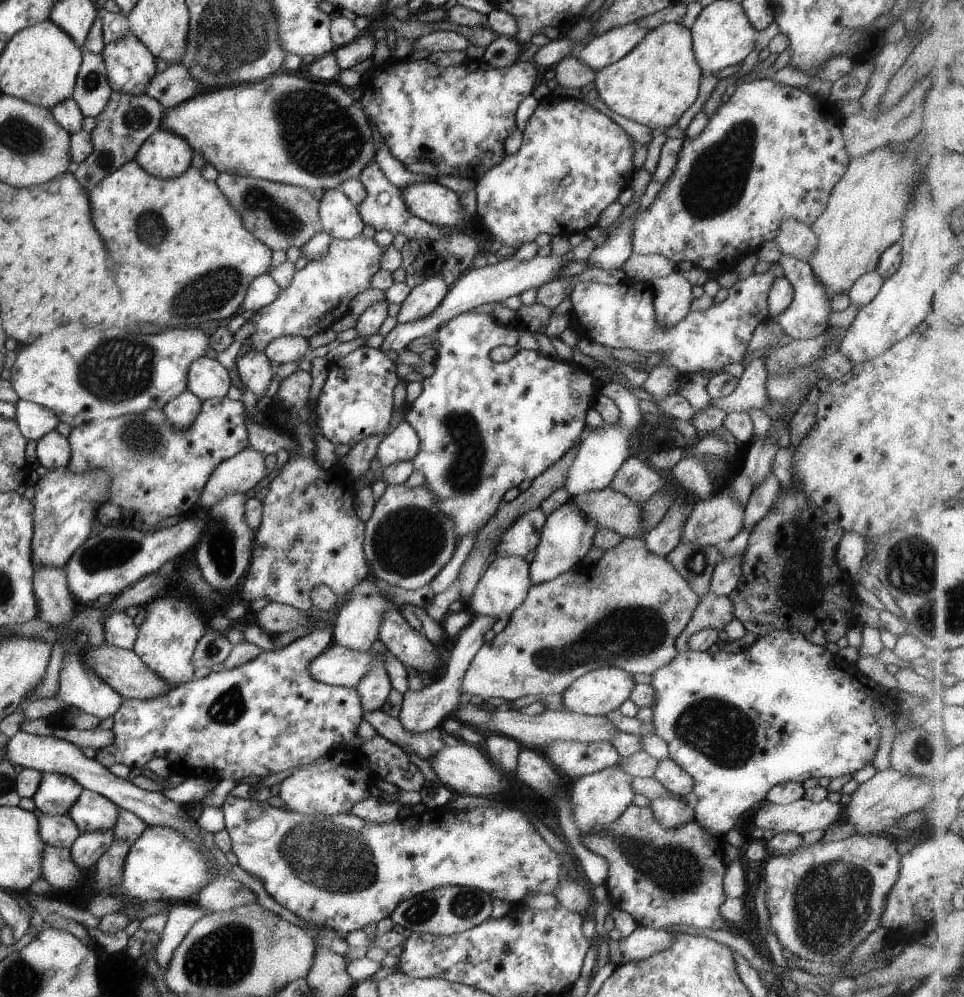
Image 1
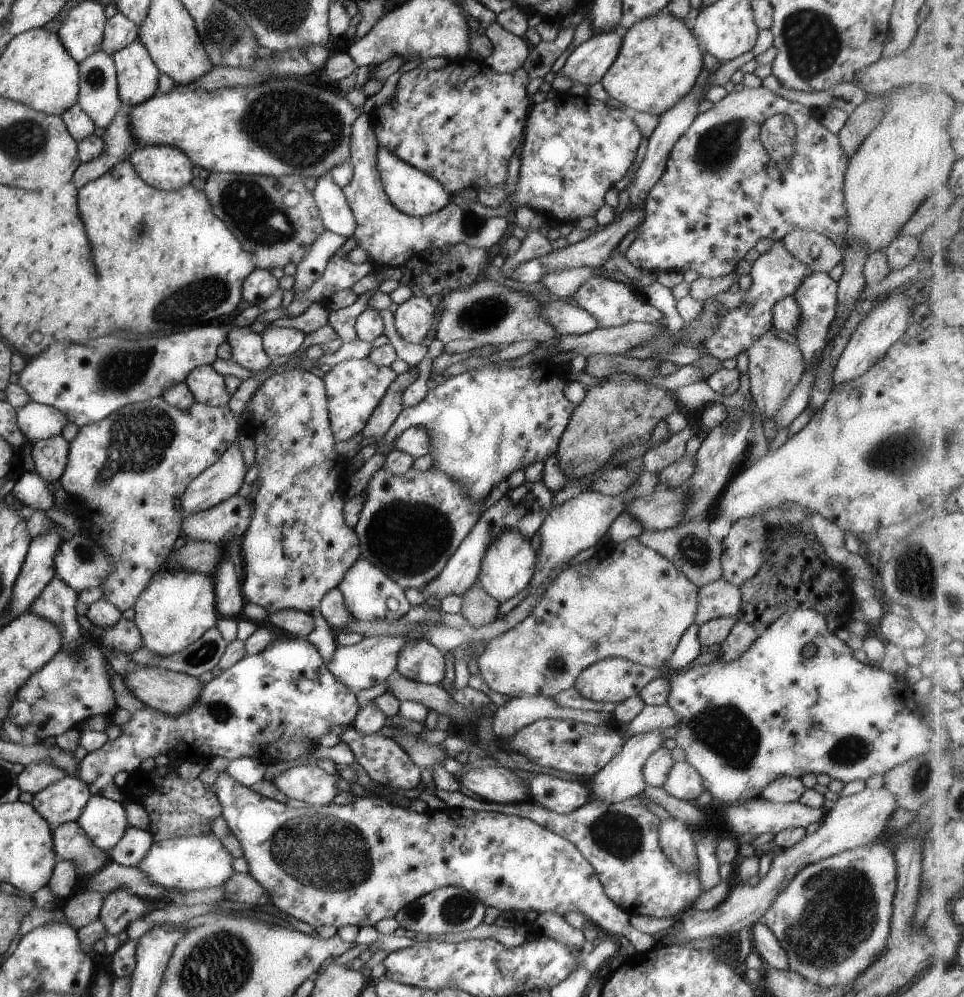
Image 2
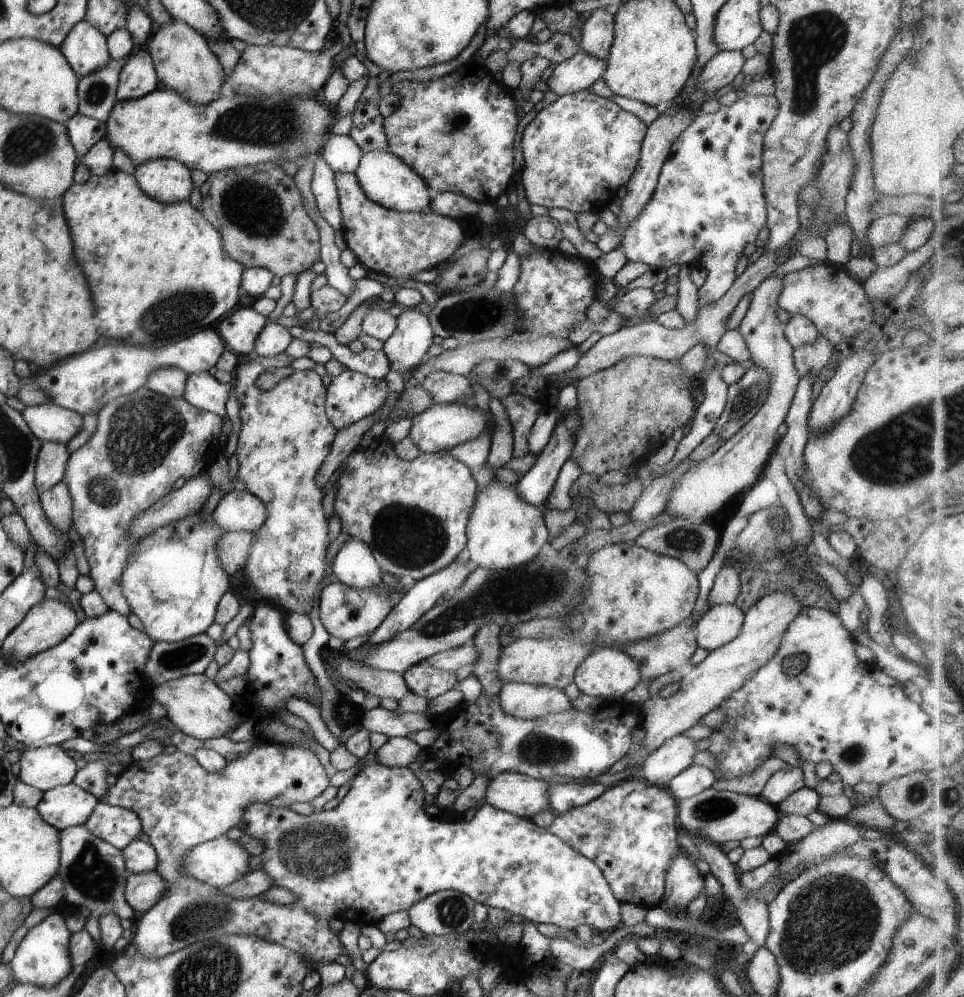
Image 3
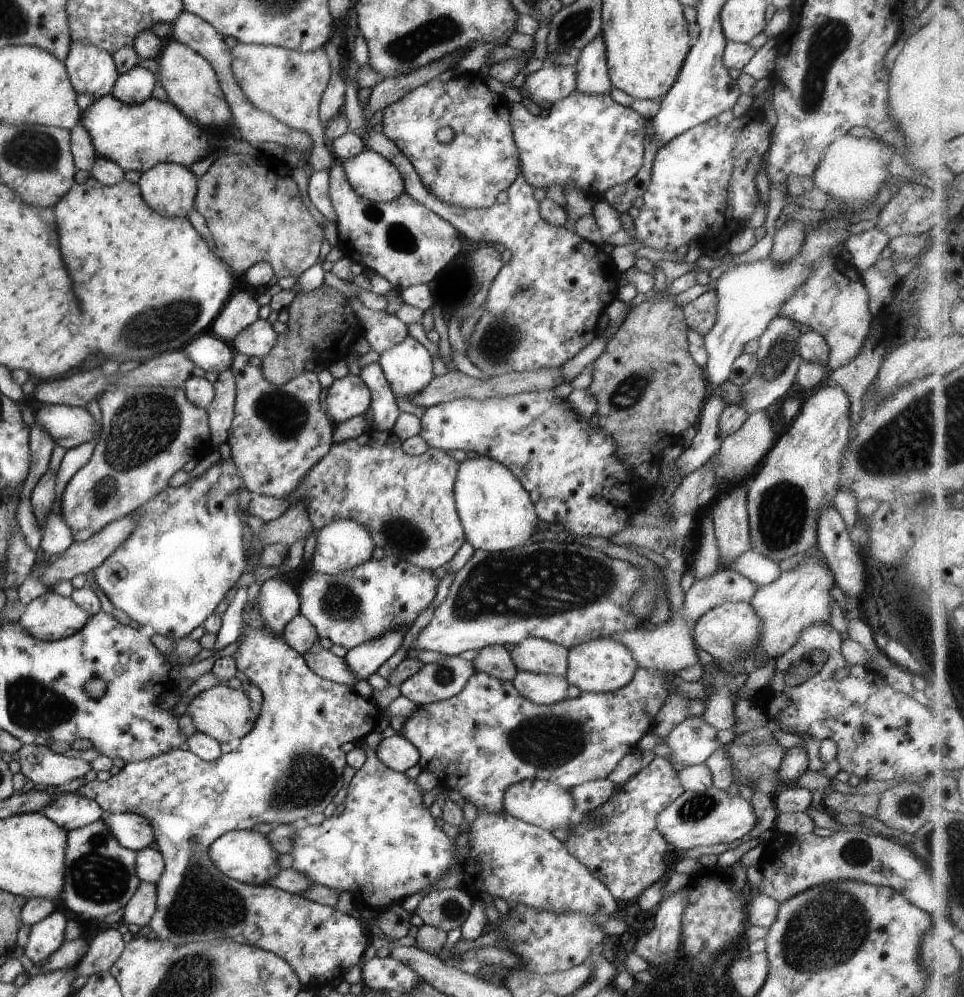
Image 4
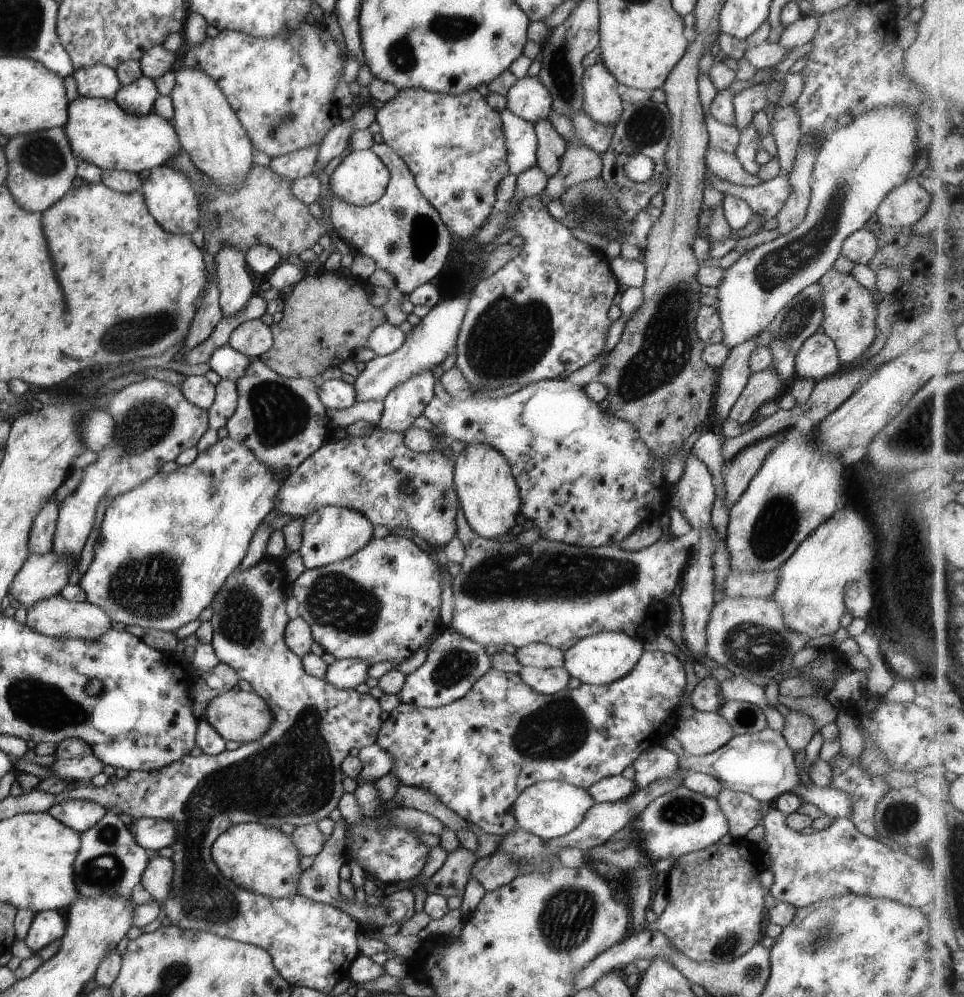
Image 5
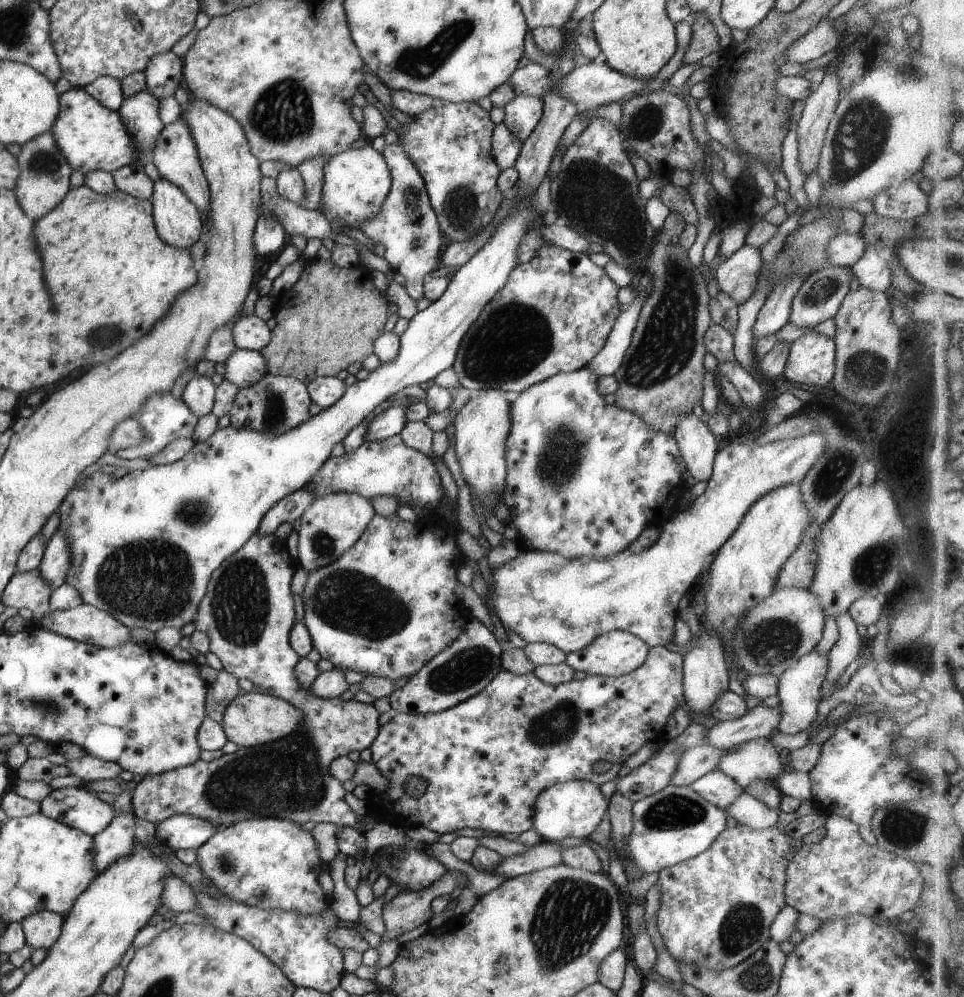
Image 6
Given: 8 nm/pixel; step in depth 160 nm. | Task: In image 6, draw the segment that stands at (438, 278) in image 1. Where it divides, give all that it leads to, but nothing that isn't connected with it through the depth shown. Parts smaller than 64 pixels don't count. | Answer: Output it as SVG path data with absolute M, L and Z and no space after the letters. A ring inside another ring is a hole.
M398 396L400 402L397 405L387 404L384 411L375 414L369 420L365 428L364 441L382 441L390 436L397 435L403 428L403 425L407 422L404 414L409 403L406 402L407 397Z

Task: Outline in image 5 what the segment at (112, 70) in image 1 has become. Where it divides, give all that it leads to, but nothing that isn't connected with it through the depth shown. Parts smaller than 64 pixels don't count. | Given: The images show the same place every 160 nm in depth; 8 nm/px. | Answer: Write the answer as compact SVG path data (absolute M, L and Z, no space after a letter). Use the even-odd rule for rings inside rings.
M141 74L128 85L120 85L112 99L127 114L140 117L153 110L153 102L157 97L155 82Z

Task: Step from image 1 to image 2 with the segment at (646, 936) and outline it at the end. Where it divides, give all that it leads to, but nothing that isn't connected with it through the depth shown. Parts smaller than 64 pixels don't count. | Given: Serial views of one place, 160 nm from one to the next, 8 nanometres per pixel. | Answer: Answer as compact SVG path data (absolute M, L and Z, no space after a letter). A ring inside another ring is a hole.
M883 786L879 789L864 788L860 792L839 798L834 803L833 808L827 811L823 822L815 831L806 834L795 844L781 849L778 854L774 855L767 874L757 880L755 885L738 884L729 888L725 899L712 909L682 914L678 918L681 929L671 936L679 940L703 939L711 936L727 940L744 926L750 928L769 908L778 890L785 886L790 878L797 874L797 871L844 850L872 843L883 832L885 821L893 809L897 808L893 795Z

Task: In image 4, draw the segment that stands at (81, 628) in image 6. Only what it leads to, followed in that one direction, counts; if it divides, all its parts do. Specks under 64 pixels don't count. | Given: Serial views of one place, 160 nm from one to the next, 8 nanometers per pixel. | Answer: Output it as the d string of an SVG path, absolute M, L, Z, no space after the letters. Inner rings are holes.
M47 590L26 604L18 623L33 638L54 641L77 632L90 616L71 597Z

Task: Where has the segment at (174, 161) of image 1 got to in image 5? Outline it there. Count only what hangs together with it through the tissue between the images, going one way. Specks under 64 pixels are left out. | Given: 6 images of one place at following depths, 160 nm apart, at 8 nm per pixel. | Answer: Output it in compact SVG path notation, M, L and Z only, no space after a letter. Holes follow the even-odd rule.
M166 164L159 165L142 181L139 191L149 214L164 231L172 235L189 235L194 228L199 226L198 198L193 192L190 180L181 171L173 170Z

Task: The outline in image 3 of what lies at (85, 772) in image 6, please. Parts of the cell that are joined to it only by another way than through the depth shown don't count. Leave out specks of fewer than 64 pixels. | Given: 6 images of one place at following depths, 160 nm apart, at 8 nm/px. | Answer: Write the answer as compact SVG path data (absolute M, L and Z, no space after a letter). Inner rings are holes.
M5 736L6 749L19 750L18 781L45 793L59 784L71 783L77 766L59 746L29 748Z

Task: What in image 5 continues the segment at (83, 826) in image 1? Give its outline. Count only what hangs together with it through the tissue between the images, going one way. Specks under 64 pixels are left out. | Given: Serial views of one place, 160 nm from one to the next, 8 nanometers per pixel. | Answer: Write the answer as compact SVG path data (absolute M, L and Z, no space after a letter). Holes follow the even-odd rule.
M143 817L127 827L134 841L145 850L158 851L174 843L176 826L171 821Z

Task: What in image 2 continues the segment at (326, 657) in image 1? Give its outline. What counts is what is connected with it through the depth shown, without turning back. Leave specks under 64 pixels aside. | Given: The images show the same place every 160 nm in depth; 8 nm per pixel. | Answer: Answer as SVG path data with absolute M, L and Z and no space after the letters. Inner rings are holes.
M442 621L420 622L415 630L405 635L389 634L389 635L372 635L363 637L360 642L351 646L338 645L326 667L327 672L331 673L341 684L346 687L353 687L357 690L368 688L373 684L379 684L386 680L396 670L396 656L398 652L405 646L405 643L411 638L423 638L422 633L426 627L447 627Z

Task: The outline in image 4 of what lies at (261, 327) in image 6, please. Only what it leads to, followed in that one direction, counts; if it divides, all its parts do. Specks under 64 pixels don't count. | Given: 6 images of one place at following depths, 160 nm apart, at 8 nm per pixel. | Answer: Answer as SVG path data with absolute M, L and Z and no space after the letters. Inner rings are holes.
M257 318L242 328L229 344L237 353L261 358L271 350L276 338L277 334L270 323L266 319Z

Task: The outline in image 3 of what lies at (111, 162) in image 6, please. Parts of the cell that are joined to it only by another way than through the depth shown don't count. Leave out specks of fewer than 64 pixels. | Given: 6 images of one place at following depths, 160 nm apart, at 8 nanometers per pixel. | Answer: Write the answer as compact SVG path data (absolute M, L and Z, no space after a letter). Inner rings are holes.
M164 88L153 90L141 98L133 101L117 101L107 114L105 120L105 136L111 148L119 148L132 161L133 165L141 164L153 158L171 158L187 168L196 169L203 174L225 170L237 170L243 166L257 166L257 164L275 164L294 162L315 156L323 148L323 140L331 135L332 119L336 122L336 113L320 98L289 98L283 94L263 94L254 98L246 95L234 95L224 92L213 98L207 104L193 104L181 98L177 92Z

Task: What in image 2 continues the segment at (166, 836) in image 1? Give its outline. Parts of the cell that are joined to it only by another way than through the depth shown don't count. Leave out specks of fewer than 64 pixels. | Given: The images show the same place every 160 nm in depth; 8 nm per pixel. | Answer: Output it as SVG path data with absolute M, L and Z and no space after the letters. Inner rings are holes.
M207 834L152 841L137 868L150 883L162 886L162 889L187 892L221 887L235 873L231 867L232 860L232 856L222 847L220 840Z

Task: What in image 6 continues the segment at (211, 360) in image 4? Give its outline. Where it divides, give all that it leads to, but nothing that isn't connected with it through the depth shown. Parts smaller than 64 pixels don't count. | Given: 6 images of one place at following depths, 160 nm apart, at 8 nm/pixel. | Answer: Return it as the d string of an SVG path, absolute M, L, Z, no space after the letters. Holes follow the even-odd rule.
M235 349L224 362L223 378L238 389L256 383L266 372L266 360L259 351Z

